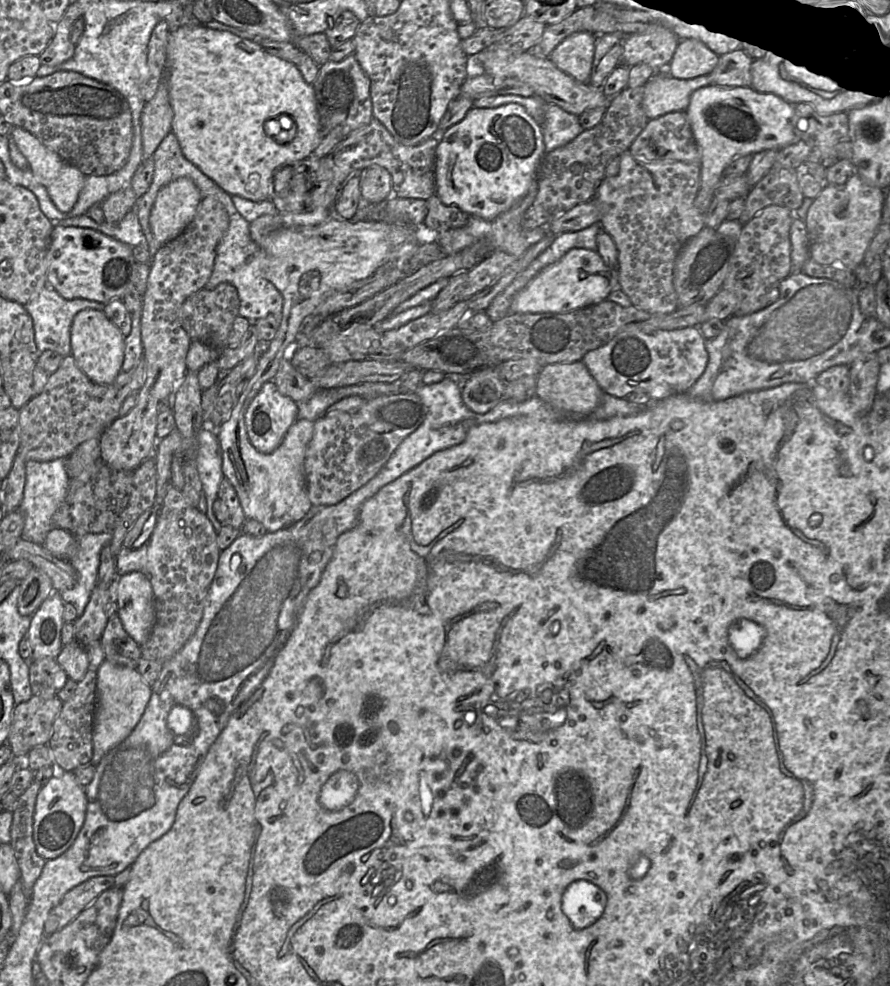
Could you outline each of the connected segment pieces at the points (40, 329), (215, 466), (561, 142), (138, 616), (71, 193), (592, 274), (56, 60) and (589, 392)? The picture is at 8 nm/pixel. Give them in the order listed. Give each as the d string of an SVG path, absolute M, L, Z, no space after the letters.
M43 287L24 305L33 320L35 343L39 352L56 350L61 356L71 354L71 325L75 315L84 309L103 311L105 304L93 300L76 298L67 300L54 289Z
M203 426L197 435L198 449L196 467L202 483L202 491L207 501L207 518L218 532L223 527L215 517L213 503L217 499L219 485L224 477L222 471L222 455L216 433L217 428Z
M555 104L546 105L541 127L546 153L568 144L584 131L578 115Z
M140 571L124 574L114 582L114 597L124 629L143 645L150 638L156 621L150 580Z
M13 126L9 137L28 161L28 168L34 177L46 188L57 209L63 213L70 212L84 186L86 176L77 167L67 163L58 154L45 147L33 134L23 128Z
M573 248L559 261L541 270L522 290L520 290L515 295L510 305L510 311L511 313L568 312L607 299L610 292L618 286L617 269L608 266L597 250Z
M71 2L59 21L52 40L39 55L42 65L56 66L73 57L76 45L70 40L70 31L73 23L81 16L79 3Z
M582 360L571 363L546 364L537 377L535 395L559 410L590 413L597 408L603 394L604 391Z

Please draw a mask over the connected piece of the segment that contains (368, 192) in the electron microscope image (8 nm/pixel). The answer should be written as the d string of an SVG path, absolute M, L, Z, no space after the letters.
M372 165L360 171L361 199L379 205L392 196L391 175L381 166Z

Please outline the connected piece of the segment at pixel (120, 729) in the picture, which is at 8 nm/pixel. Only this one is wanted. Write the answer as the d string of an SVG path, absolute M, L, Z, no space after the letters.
M107 660L97 670L97 701L93 730L93 757L91 763L96 766L111 749L123 742L140 721L151 697L151 686L142 678L136 668L115 665Z

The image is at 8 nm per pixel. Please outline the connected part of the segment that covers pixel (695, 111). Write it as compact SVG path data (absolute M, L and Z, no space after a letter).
M711 84L699 88L691 94L685 111L701 153L700 189L695 206L702 213L708 211L726 175L726 168L736 157L763 150L780 150L800 140L792 125L795 104L751 86Z

